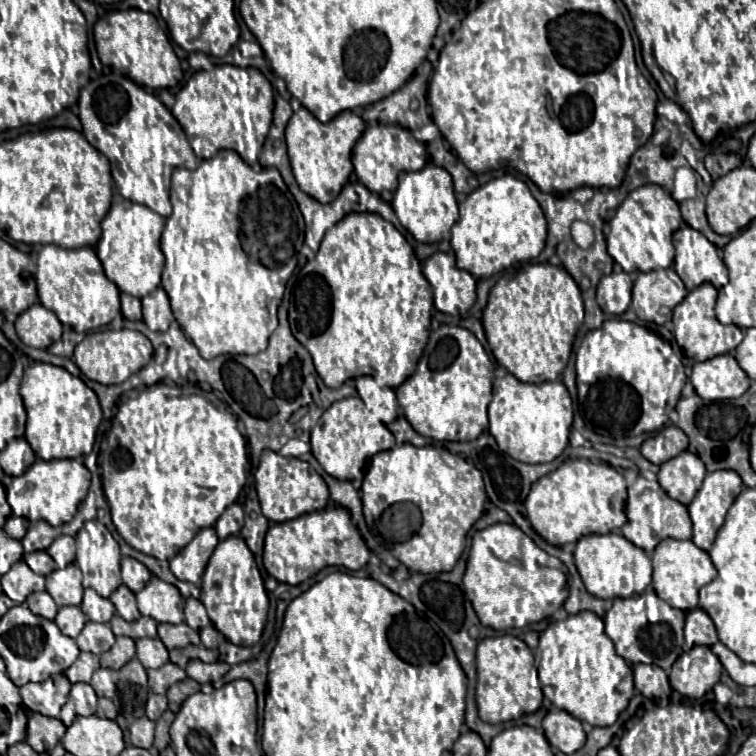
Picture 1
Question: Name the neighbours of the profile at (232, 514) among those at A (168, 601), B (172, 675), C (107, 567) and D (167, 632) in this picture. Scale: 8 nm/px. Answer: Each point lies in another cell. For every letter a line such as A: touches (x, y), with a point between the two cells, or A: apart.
A: apart
B: apart
C: apart
D: apart

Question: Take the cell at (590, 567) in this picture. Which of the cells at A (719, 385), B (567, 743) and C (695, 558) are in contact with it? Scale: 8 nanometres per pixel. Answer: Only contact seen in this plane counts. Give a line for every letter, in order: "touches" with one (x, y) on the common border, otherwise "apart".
A: apart
B: apart
C: touches (651, 570)

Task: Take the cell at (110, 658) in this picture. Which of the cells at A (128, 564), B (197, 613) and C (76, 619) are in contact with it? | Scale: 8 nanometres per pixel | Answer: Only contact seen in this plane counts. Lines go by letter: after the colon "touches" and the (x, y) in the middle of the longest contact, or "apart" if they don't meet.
A: apart
B: apart
C: apart

